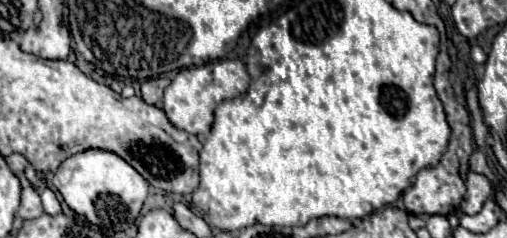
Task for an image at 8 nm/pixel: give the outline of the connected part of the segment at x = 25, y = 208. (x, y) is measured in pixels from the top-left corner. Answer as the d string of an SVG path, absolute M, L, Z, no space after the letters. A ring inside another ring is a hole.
M32 185L22 187L22 201L20 201L18 215L22 219L36 219L42 213L44 213L44 207L42 207L42 201L40 201L38 191Z

